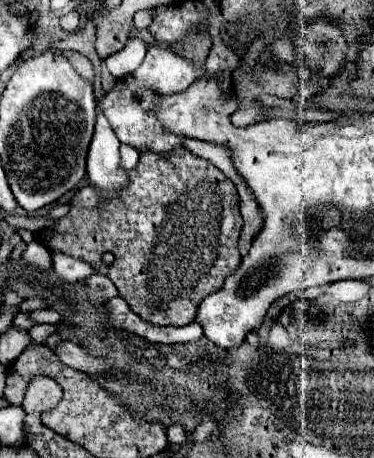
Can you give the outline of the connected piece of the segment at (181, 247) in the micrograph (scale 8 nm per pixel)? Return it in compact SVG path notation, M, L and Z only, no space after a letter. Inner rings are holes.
M175 149L171 157L143 153L137 167L131 171L131 185L127 185L123 197L119 197L119 201L111 201L111 205L103 205L91 187L79 189L69 205L69 213L59 219L57 225L37 231L35 239L43 243L49 253L65 253L89 263L97 271L103 271L115 283L119 297L131 301L131 311L147 323L159 321L161 327L183 327L193 323L201 301L207 295L219 291L225 277L241 263L237 241L243 219L239 213L239 195L235 183L225 177L213 163L193 155L189 149ZM107 251L115 255L115 261L109 267L103 267L101 255ZM183 279L185 287L189 283L193 293L203 299L189 299L183 295Z

